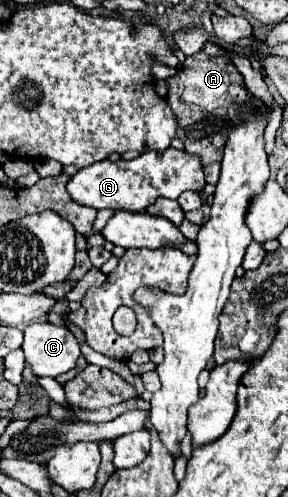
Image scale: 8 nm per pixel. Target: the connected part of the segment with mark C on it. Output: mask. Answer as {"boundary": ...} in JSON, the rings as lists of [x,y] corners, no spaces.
{"boundary":[[[35,321],[23,329],[23,335],[25,339],[21,349],[39,377],[57,377],[67,373],[75,367],[75,361],[81,355],[79,343],[67,327],[49,321]]]}

